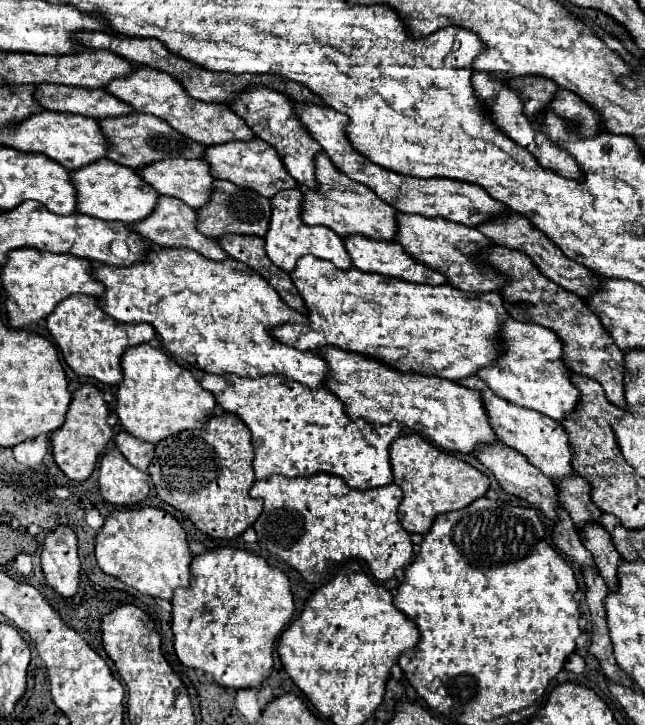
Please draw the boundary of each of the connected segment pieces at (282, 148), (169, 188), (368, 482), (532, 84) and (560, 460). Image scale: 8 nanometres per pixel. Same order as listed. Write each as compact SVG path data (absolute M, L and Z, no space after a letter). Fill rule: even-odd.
M251 86L249 90L245 90L243 94L239 94L239 98L229 102L229 108L241 116L245 120L245 124L253 130L253 134L261 140L265 140L267 144L271 144L279 158L283 160L285 170L299 182L305 186L315 186L315 166L313 166L313 158L317 152L321 152L321 146L311 138L311 134L307 134L305 126L299 122L299 118L295 118L293 112L293 104L289 100L287 94L277 92L273 88L263 88L263 86Z
M163 158L137 170L137 174L159 194L179 198L191 208L201 208L211 196L213 176L205 160Z
M203 374L201 386L215 396L215 402L225 412L239 416L251 430L255 448L253 470L257 480L273 474L295 478L327 472L343 478L347 486L355 490L379 488L393 482L389 446L401 434L399 422L383 426L351 420L345 414L343 402L323 386L311 390L283 376L239 378L233 374Z
M531 76L511 78L509 80L509 88L519 92L521 102L523 102L523 114L529 120L539 110L547 108L547 102L551 102L555 92L559 90L559 88L555 88L555 84L551 80L547 80L547 78L531 78Z
M479 376L463 378L457 384L471 388L471 390L477 390L481 394L489 424L491 424L491 428L493 428L493 432L501 444L523 454L533 466L537 466L549 478L563 478L563 476L573 474L569 438L567 438L567 432L563 430L563 426L559 422L551 422L551 418L547 418L545 414L539 414L539 412L527 410L527 408L519 408L519 406L507 402L505 398L499 398Z

